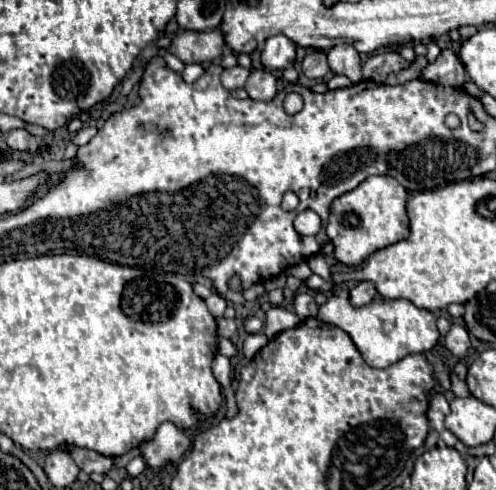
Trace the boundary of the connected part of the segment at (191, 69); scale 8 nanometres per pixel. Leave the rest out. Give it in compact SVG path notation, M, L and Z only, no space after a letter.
M189 64L189 66L185 66L185 70L183 70L183 82L195 82L201 74L203 74L205 70L203 70L203 66L199 66L199 64Z

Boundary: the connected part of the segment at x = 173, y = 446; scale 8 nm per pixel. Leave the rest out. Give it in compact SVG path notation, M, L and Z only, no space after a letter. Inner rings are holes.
M165 422L159 426L155 438L141 446L141 452L151 468L159 468L167 462L179 460L187 448L189 448L189 438L171 422Z

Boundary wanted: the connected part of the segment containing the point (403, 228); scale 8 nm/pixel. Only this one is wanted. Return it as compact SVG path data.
M369 176L355 190L335 198L327 224L327 236L335 246L335 258L347 266L359 266L375 250L405 240L409 236L405 204L405 188L391 176Z

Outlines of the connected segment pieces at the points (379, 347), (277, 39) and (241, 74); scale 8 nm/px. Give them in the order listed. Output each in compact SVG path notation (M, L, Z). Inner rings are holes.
M331 296L319 306L319 320L347 330L365 362L373 368L387 368L407 354L427 352L439 340L435 316L429 310L413 306L409 300L373 300L369 306L353 308L347 298Z
M283 34L267 38L265 48L261 52L261 62L267 70L283 70L287 66L293 66L293 62L295 62L295 44Z
M235 66L235 68L227 68L223 70L221 74L221 84L227 88L227 90L235 90L235 88L241 88L245 84L249 76L249 70L247 68L241 68L241 66Z

